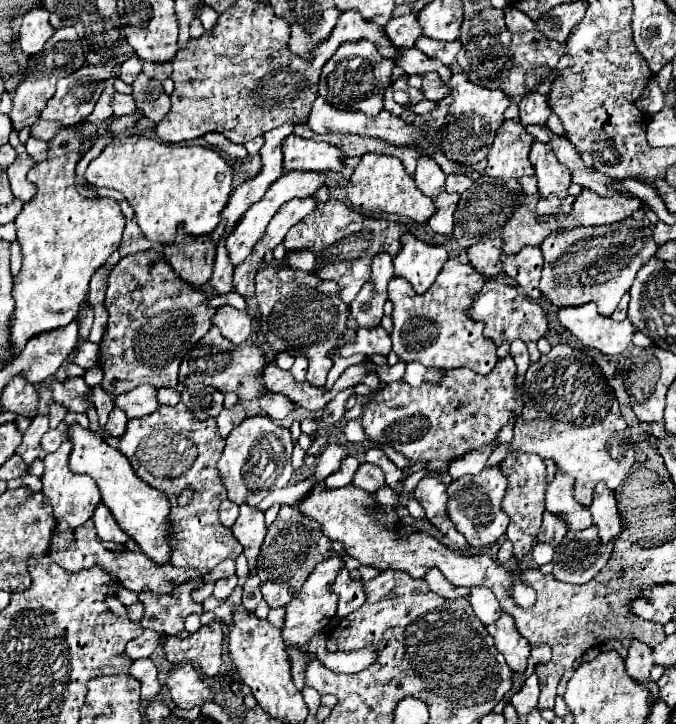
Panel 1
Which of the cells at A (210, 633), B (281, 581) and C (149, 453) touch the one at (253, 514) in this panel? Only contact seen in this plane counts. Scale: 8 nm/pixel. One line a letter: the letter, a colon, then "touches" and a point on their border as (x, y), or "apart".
A: apart
B: touches (260, 549)
C: touches (237, 539)

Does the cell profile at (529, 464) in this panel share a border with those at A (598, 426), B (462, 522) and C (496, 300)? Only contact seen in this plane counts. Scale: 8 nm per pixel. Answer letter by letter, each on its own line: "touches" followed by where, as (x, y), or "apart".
A: touches (523, 452)
B: touches (503, 497)
C: apart

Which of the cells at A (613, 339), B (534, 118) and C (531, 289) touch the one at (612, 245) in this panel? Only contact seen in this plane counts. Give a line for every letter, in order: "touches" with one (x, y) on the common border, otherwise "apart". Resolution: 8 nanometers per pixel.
A: touches (584, 304)
B: apart
C: touches (540, 271)

